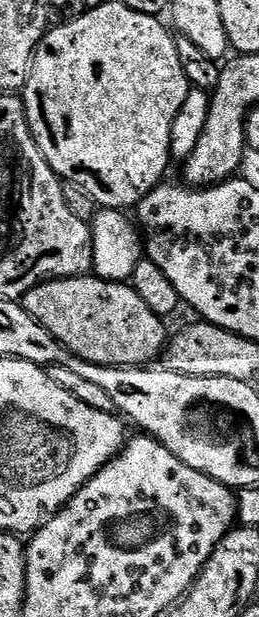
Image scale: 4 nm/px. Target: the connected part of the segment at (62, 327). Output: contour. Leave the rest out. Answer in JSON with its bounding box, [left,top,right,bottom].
[23,274,169,368]

